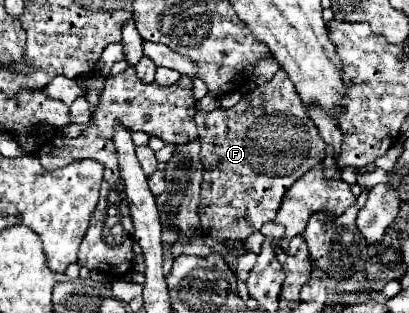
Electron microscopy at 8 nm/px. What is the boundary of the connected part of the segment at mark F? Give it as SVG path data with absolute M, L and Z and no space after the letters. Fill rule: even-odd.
M279 70L269 82L245 94L233 108L217 108L213 112L199 110L195 120L201 138L201 164L205 164L199 218L203 232L219 242L245 240L265 222L271 222L285 190L325 158L327 144L321 140L317 126L309 118L285 70Z

